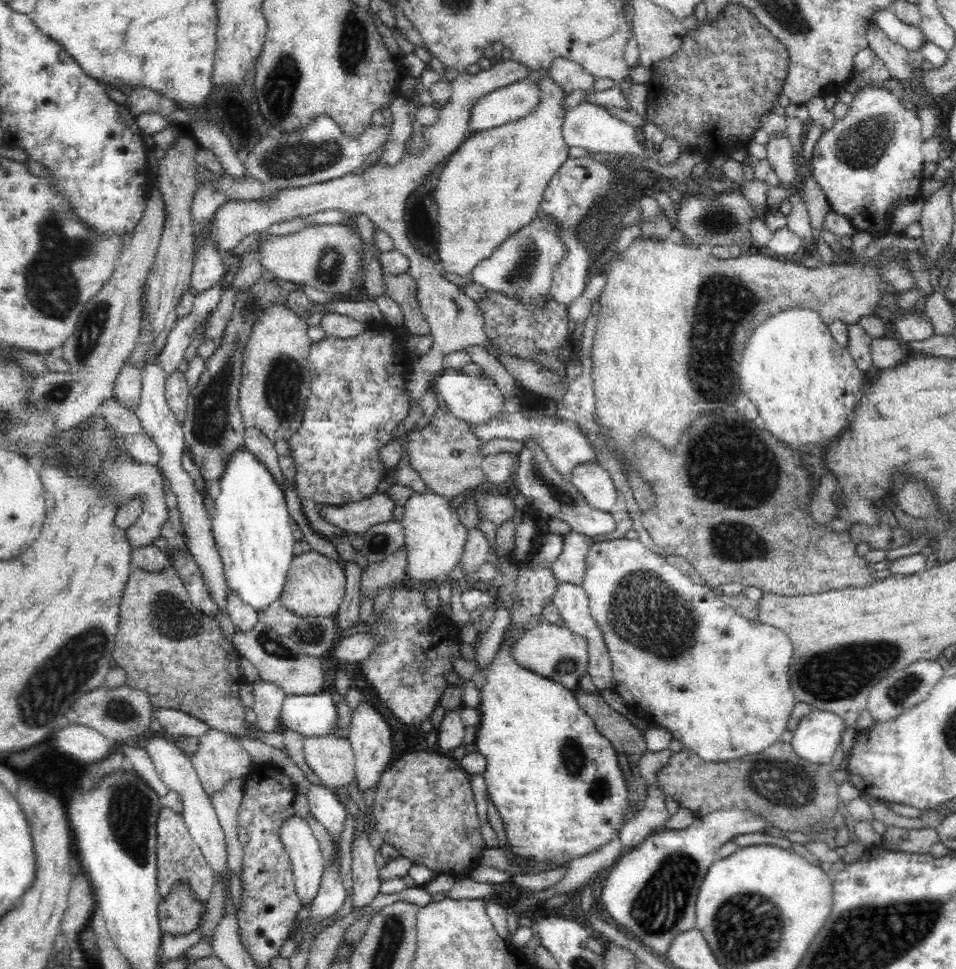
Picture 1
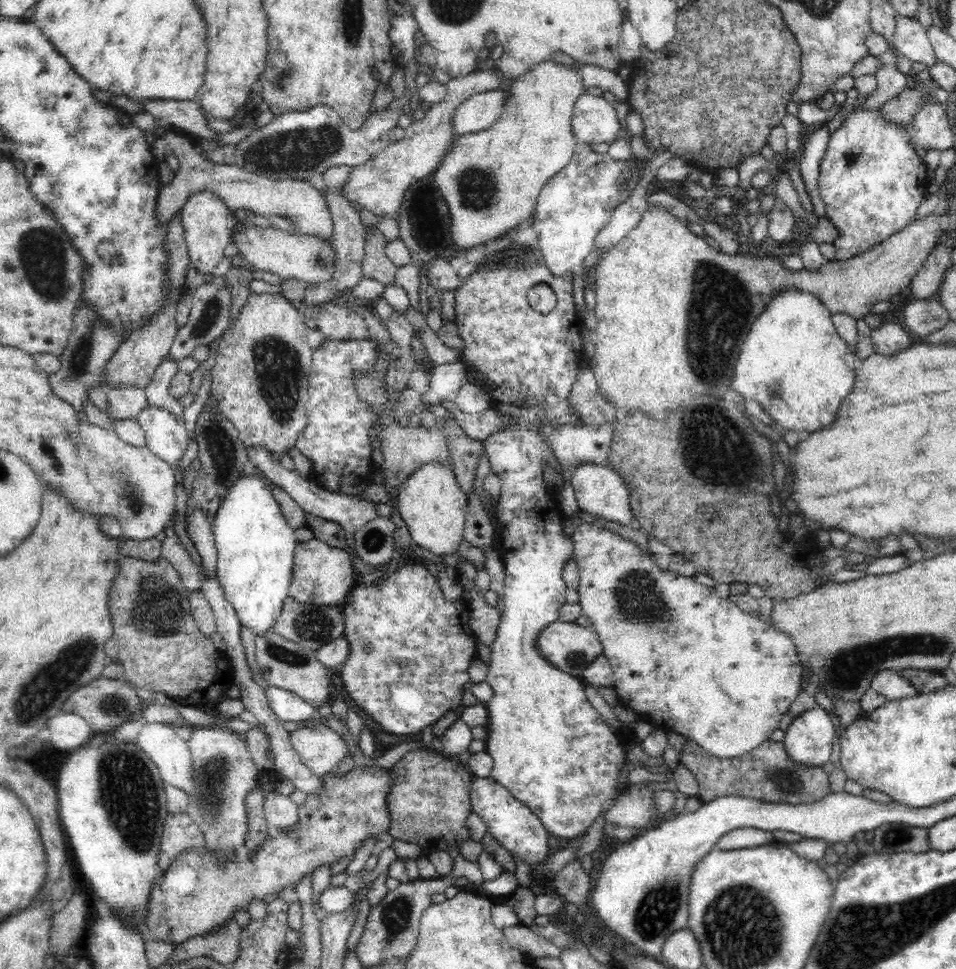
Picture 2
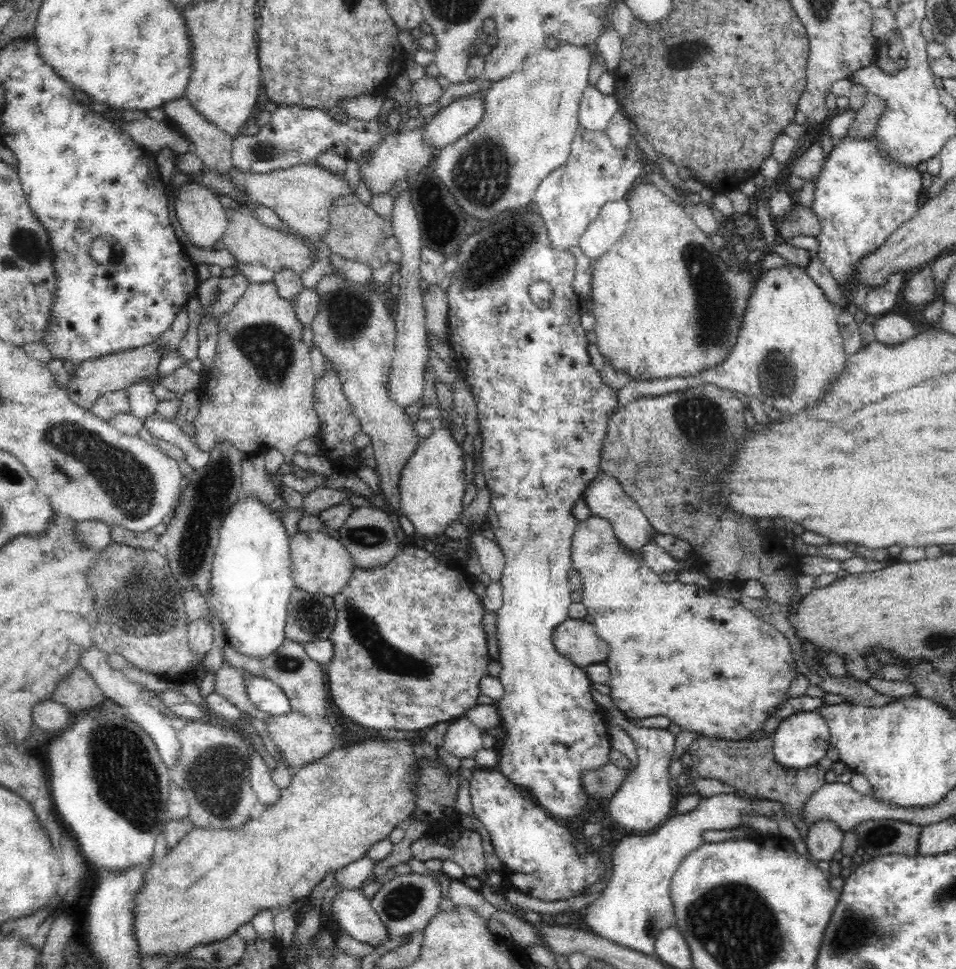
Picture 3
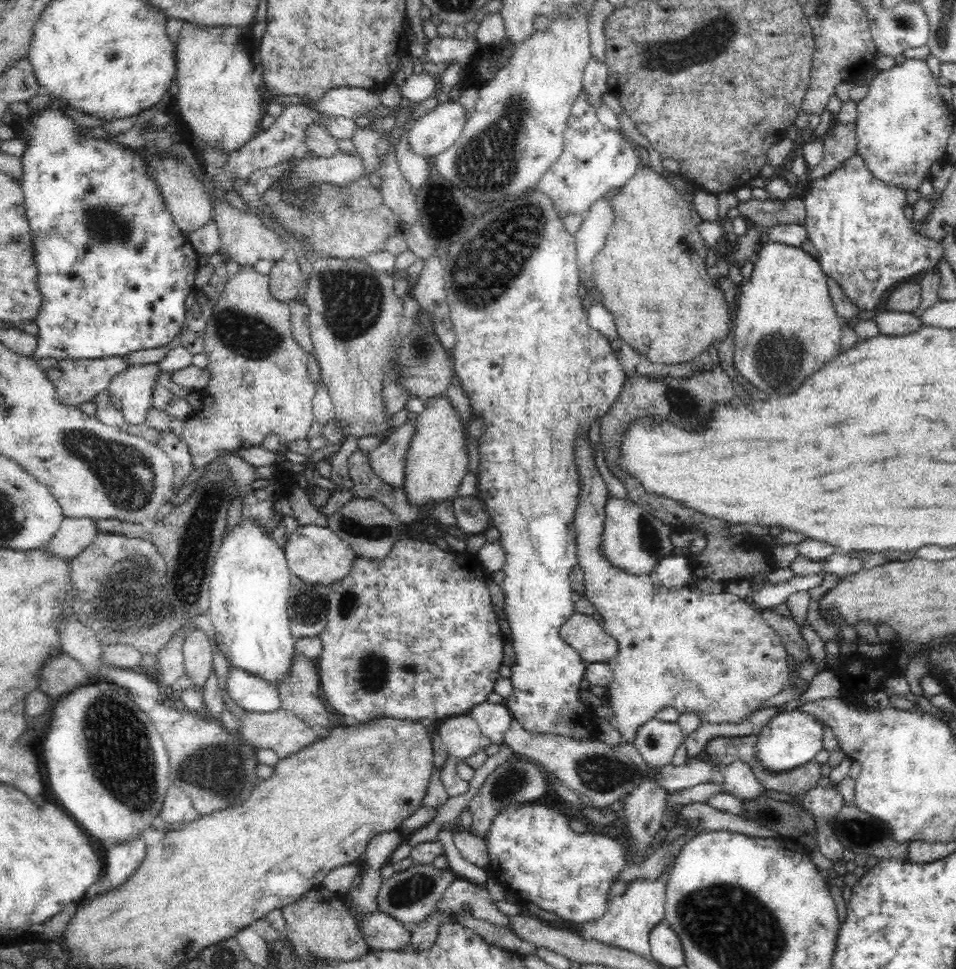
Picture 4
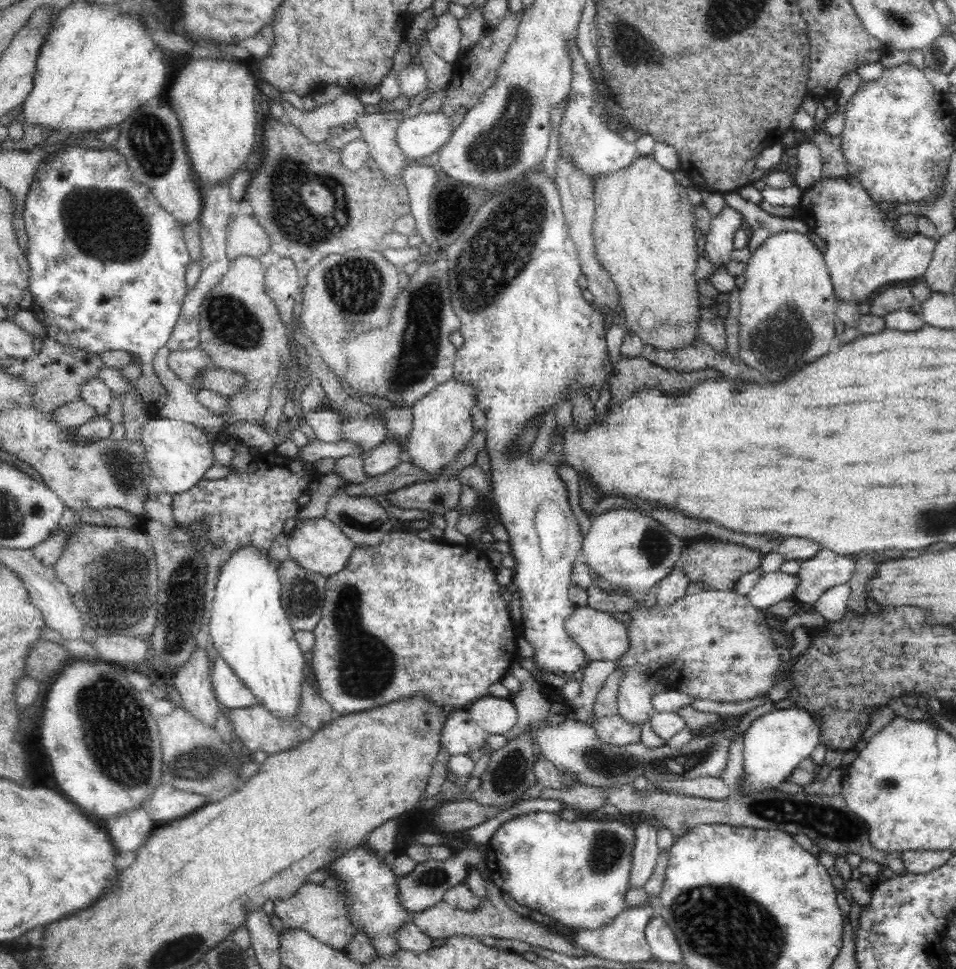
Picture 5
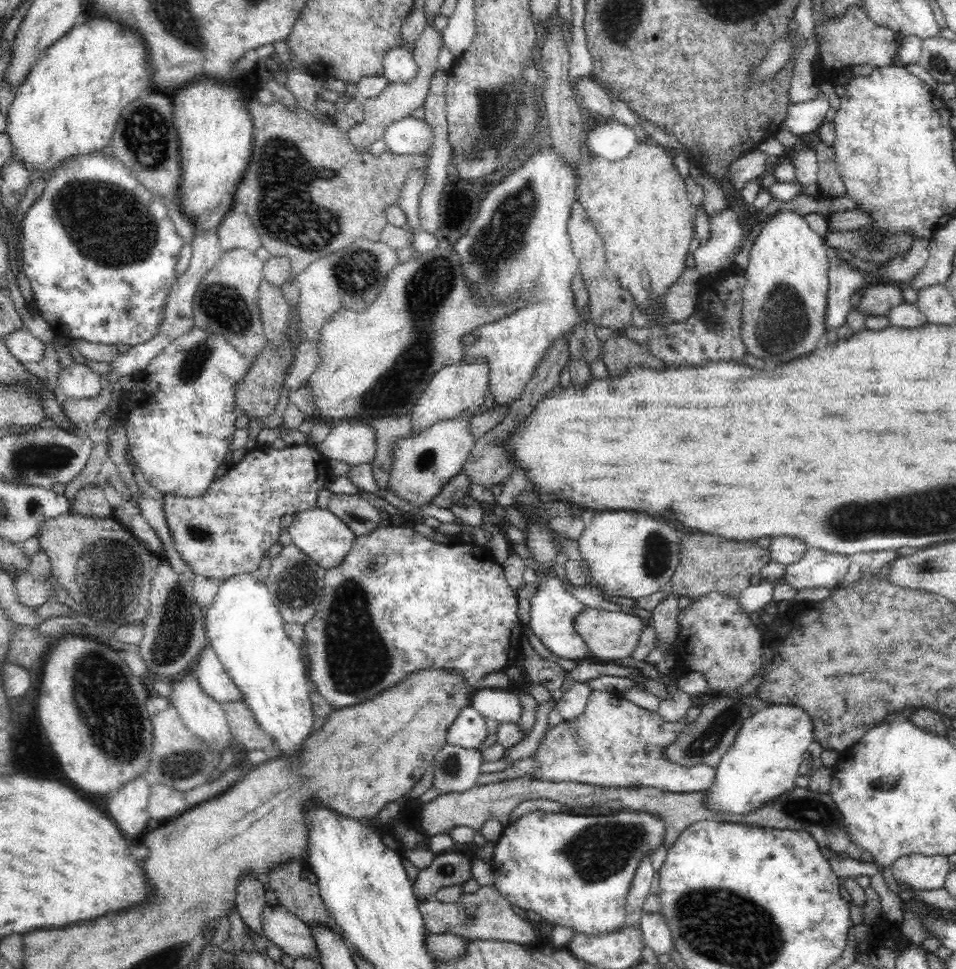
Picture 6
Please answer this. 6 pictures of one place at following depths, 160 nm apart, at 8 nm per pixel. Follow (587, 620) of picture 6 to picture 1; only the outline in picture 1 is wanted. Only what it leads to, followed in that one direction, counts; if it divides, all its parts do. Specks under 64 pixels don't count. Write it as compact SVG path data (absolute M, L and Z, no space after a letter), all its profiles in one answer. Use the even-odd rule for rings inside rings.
M540 623L527 627L518 639L514 640L511 656L520 667L552 680L573 692L578 686L582 674L587 672L589 658L586 639L578 636L565 626L554 623Z

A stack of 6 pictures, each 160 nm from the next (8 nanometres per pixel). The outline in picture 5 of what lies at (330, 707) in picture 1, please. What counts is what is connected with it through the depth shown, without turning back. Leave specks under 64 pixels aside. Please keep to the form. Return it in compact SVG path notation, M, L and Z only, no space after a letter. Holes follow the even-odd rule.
M222 657L213 658L210 679L217 699L226 710L250 708L257 704L252 691L235 675L232 667Z

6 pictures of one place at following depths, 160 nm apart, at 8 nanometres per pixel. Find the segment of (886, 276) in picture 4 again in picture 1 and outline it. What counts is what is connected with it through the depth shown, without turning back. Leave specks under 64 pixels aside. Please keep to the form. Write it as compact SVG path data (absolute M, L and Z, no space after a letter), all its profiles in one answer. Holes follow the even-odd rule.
M860 82L860 88L854 92L853 96L845 116L835 119L832 128L824 131L814 144L812 156L810 156L811 168L815 180L827 197L831 210L840 220L847 218L856 233L881 233L887 231L890 226L892 213L888 211L888 206L892 204L892 200L899 200L900 205L919 196L925 164L920 151L923 143L920 119L916 112L884 87L873 87Z

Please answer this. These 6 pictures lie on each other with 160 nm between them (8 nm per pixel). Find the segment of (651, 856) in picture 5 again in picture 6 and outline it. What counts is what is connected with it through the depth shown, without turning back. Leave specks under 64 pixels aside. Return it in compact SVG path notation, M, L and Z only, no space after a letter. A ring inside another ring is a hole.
M649 853L643 857L641 864L634 871L634 877L626 898L625 909L628 912L639 913L642 911L642 904L646 900L646 896L650 893L650 888L654 879L657 876L657 871L652 866L651 856L654 853Z

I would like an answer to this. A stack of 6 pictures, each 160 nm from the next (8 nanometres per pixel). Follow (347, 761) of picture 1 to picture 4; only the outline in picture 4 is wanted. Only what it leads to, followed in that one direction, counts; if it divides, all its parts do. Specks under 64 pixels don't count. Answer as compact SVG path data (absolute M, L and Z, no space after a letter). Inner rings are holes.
M278 709L269 713L246 713L239 720L238 736L243 737L256 750L271 748L276 752L279 760L285 759L300 749L306 748L322 739L317 729L309 727L293 713L286 709Z

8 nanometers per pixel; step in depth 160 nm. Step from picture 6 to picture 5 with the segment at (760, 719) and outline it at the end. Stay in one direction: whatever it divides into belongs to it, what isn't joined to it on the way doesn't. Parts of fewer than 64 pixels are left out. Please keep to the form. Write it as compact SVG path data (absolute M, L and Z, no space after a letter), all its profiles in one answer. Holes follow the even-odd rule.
M787 706L759 715L752 721L743 738L744 772L740 793L751 794L778 786L795 773L797 766L810 758L821 743L821 734L816 719L806 709Z

